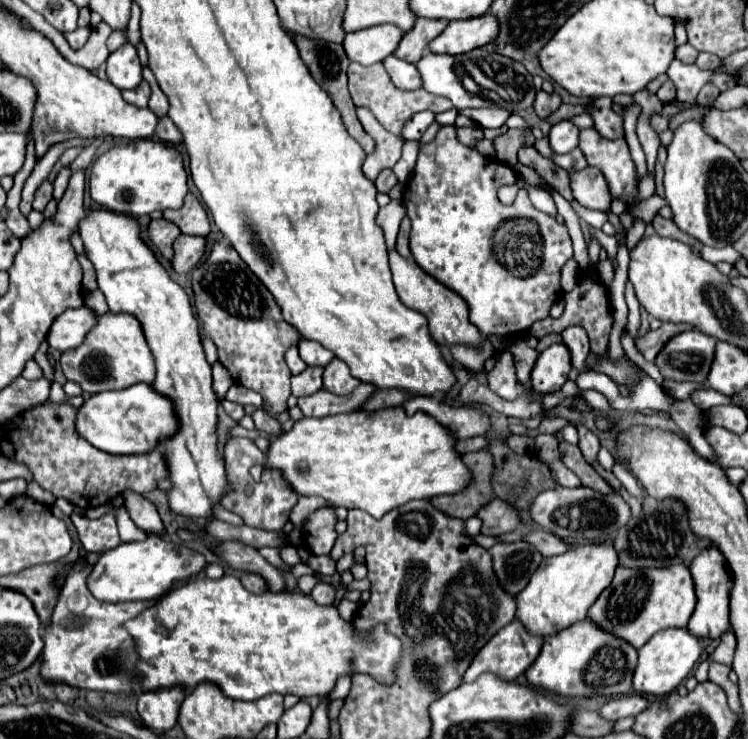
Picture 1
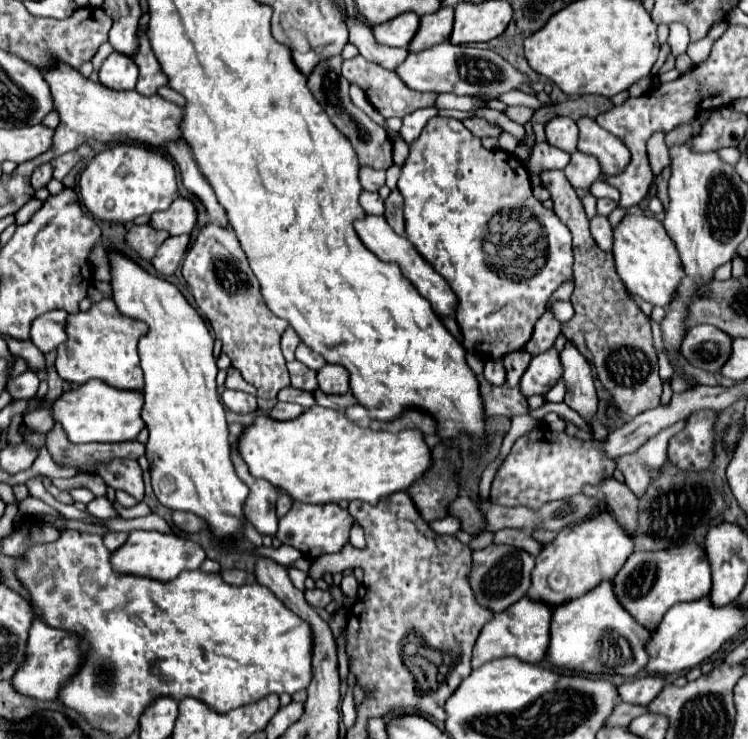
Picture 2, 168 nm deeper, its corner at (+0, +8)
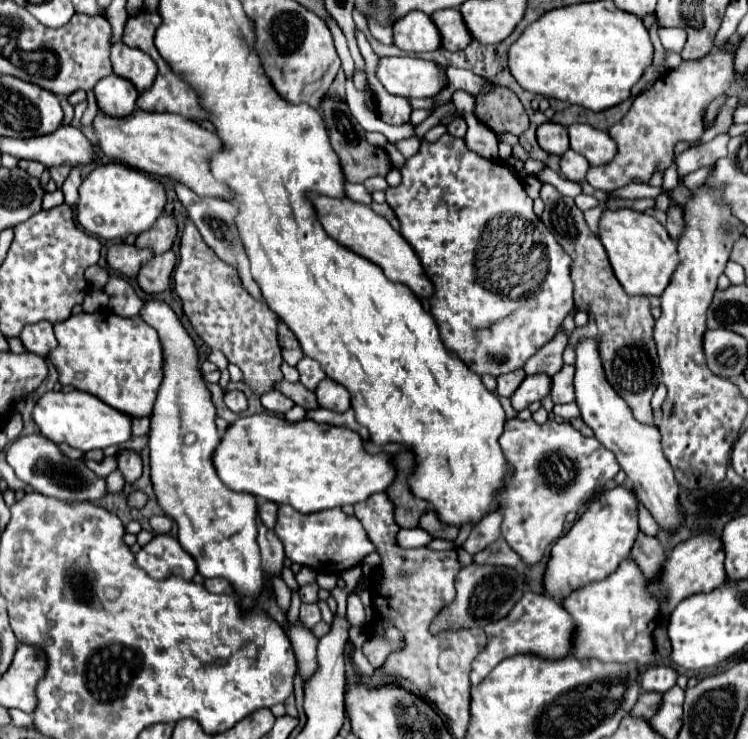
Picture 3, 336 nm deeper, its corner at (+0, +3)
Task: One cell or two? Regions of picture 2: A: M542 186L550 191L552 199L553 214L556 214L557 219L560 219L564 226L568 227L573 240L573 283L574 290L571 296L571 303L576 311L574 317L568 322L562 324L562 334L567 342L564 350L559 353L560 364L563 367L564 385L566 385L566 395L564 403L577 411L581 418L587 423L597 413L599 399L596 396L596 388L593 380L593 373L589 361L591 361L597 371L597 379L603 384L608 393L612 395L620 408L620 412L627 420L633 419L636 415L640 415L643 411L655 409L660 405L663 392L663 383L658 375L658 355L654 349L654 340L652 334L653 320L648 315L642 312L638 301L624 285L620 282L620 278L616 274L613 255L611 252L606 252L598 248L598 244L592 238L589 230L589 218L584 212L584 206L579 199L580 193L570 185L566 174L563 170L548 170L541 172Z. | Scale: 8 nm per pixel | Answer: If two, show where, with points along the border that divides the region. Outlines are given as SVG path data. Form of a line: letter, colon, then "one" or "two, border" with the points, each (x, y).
A: two, border (567, 342), (570, 342), (589, 360)

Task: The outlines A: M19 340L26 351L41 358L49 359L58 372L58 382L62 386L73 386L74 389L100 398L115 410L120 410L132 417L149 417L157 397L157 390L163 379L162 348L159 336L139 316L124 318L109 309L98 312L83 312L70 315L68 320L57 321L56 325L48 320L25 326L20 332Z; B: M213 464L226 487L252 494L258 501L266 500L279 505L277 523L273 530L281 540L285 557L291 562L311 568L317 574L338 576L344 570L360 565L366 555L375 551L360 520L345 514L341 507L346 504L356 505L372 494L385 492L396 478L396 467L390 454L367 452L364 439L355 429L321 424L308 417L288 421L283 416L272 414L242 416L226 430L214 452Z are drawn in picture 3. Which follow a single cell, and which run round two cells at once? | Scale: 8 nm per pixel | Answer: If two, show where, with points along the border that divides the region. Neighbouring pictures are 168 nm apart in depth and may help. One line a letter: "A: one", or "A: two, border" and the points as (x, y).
A: two, border (53, 325), (52, 330), (56, 338), (56, 346), (47, 357)
B: two, border (279, 505), (289, 504), (301, 513), (310, 513), (331, 507), (340, 508)

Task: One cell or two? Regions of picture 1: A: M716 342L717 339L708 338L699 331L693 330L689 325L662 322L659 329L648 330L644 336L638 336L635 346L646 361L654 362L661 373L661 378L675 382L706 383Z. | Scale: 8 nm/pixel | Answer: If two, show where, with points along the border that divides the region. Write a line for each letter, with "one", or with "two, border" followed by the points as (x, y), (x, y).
A: two, border (691, 329), (674, 334), (660, 348), (653, 359), (654, 361)

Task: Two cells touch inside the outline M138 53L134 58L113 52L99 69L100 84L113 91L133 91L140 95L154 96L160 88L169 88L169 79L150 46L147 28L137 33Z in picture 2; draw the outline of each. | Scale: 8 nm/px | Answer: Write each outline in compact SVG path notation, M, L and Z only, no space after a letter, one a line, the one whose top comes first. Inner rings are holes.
M147 28L138 32L137 38L139 38L139 48L133 61L139 69L139 77L135 90L146 97L154 96L158 94L160 88L169 88L169 79L160 68L160 63L150 46Z
M113 52L101 65L99 82L113 91L133 91L139 77L139 69L133 58Z

